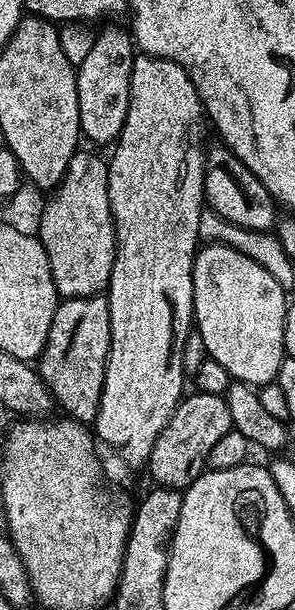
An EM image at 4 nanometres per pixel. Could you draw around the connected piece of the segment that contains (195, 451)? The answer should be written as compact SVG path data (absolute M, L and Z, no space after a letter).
M196 390L194 394L180 399L173 417L169 417L157 441L153 441L153 449L145 464L146 470L151 470L154 482L158 486L174 491L184 492L189 485L193 485L193 481L203 474L207 467L207 458L213 445L217 445L220 437L225 437L225 433L233 430L229 405L224 396L201 390Z

